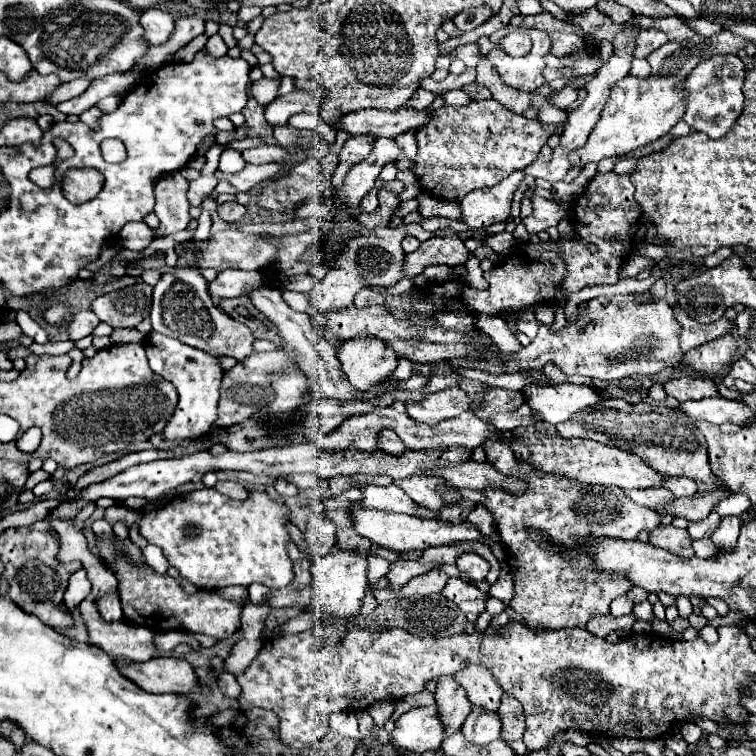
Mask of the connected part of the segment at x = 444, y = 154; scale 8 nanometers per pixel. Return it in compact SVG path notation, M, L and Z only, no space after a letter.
M472 100L460 108L442 106L430 124L416 130L418 156L414 174L430 196L460 202L472 190L494 186L510 172L524 170L538 158L552 134L562 134L562 128L564 124L550 126L516 116L496 100Z

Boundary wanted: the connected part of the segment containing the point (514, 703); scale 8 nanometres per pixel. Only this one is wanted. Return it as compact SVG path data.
M504 694L498 712L502 716L500 738L504 742L522 740L522 736L526 732L526 726L524 726L526 718L524 718L524 712L522 712L522 704L518 704L518 700L514 700L510 694Z

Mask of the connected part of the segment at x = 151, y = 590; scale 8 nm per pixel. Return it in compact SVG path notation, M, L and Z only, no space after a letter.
M112 534L112 542L116 546L116 560L106 566L118 578L118 594L128 624L146 624L152 630L157 627L161 632L194 632L190 628L196 628L198 632L194 634L206 634L218 640L224 640L240 630L240 614L244 604L226 600L218 590L196 590L194 594L188 594L178 580L168 574L154 572L154 568L142 560L142 548L138 548L130 538L118 538Z

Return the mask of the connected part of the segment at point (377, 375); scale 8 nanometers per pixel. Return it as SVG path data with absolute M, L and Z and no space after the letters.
M358 336L340 344L338 360L340 360L342 372L346 374L346 380L358 390L372 390L376 384L382 384L398 364L396 354L382 340L376 340L372 336Z

